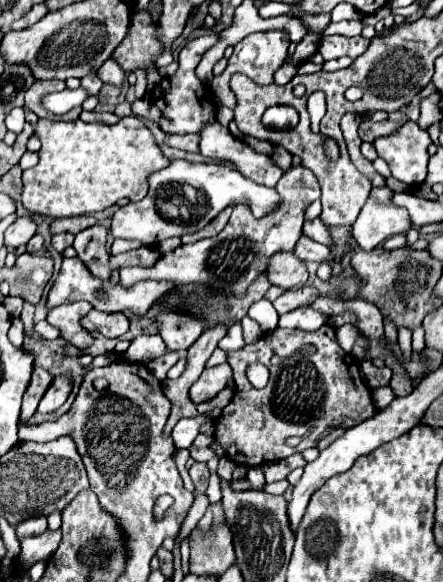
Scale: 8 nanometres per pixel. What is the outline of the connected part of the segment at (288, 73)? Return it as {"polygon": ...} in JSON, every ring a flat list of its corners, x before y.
{"polygon":[[284,61,284,65,274,73,274,83,276,83,276,85,288,83,288,81,296,75,296,71,298,71,296,65,288,65,288,61]]}

